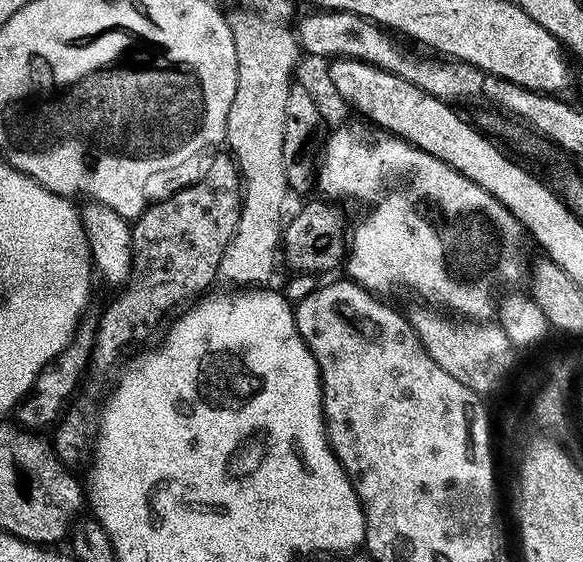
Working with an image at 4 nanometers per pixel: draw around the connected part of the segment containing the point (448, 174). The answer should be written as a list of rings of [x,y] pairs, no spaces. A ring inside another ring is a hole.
[[[340,128],[331,136],[332,133],[323,141],[322,155],[318,160],[318,188],[325,192],[323,195],[335,198],[340,202],[343,202],[342,200],[361,200],[364,204],[372,204],[375,200],[380,200],[373,206],[372,213],[356,229],[351,229],[350,255],[346,260],[347,275],[370,292],[388,294],[384,292],[392,292],[395,288],[409,288],[410,291],[417,292],[418,295],[429,300],[426,301],[429,305],[439,306],[457,317],[467,318],[472,322],[491,321],[497,315],[498,295],[496,296],[496,291],[506,287],[507,284],[518,283],[523,276],[525,279],[530,272],[530,262],[528,264],[528,256],[524,253],[526,231],[518,218],[510,210],[506,210],[506,206],[502,206],[502,202],[498,202],[498,198],[494,198],[489,192],[482,190],[482,186],[470,182],[470,178],[466,178],[461,172],[455,172],[446,162],[426,154],[412,144],[407,144],[399,136],[384,134],[381,135],[381,140],[359,140],[352,128]]]

